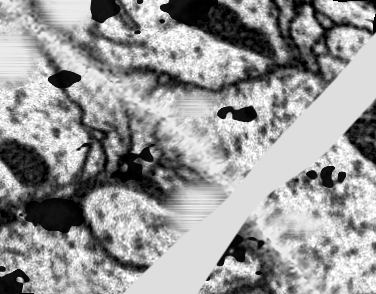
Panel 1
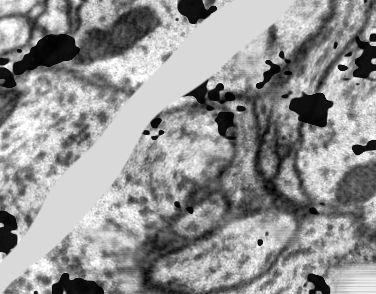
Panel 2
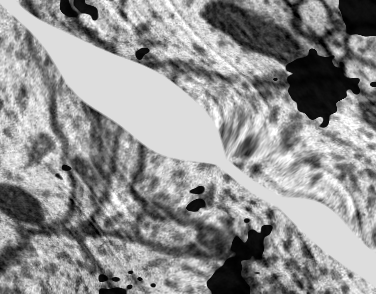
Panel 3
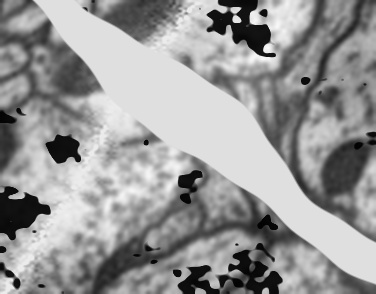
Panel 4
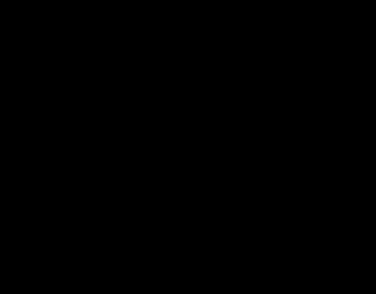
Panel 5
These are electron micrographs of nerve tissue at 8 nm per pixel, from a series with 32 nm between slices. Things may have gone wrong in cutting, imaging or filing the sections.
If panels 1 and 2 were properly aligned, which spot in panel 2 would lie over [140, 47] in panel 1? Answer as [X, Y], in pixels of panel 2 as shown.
[228, 70]

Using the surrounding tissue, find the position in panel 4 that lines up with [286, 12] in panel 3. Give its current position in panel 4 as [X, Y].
[103, 1]

